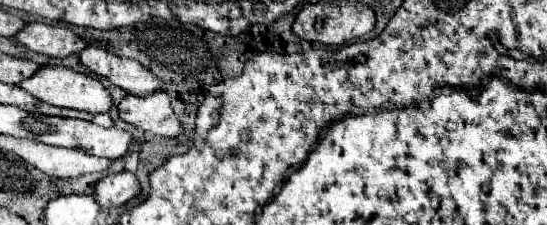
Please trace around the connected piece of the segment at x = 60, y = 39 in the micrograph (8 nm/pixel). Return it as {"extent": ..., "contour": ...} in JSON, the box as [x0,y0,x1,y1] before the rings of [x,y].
{"extent":[16,23,88,57],"contour":[[[28,23],[22,33],[16,35],[16,41],[26,45],[30,51],[48,57],[68,57],[88,47],[88,43],[82,41],[74,31],[48,23]]]}

